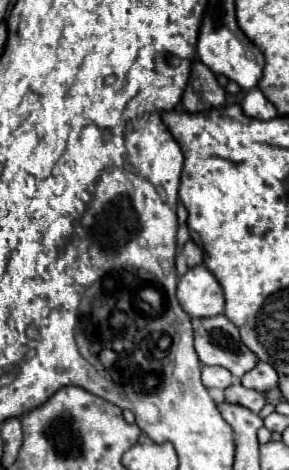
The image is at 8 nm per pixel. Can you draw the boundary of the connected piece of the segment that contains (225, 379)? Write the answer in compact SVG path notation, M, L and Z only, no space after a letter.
M202 367L202 383L206 387L218 387L218 389L226 389L232 383L234 377L230 377L228 369L222 367Z

